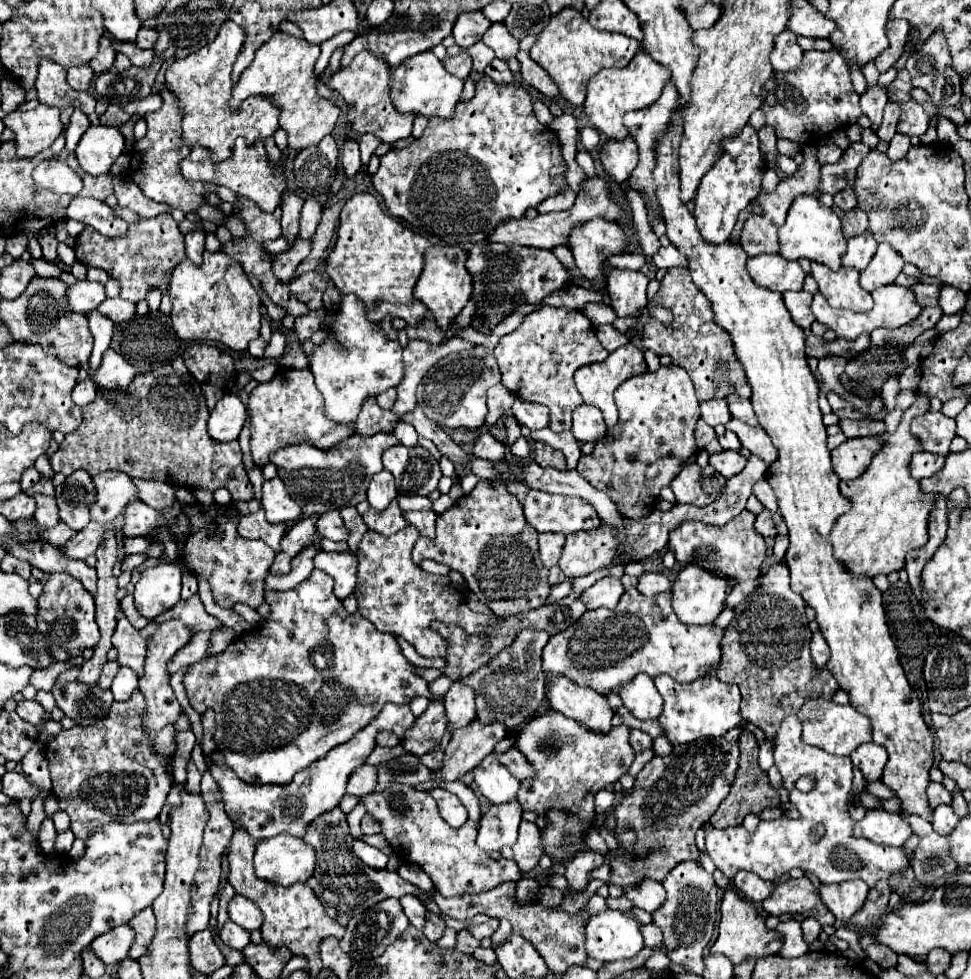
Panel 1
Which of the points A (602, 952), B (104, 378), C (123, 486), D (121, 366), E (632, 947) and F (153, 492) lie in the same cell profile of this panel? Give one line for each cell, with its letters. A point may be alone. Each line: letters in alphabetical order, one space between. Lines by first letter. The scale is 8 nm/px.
A E
B D
C
F

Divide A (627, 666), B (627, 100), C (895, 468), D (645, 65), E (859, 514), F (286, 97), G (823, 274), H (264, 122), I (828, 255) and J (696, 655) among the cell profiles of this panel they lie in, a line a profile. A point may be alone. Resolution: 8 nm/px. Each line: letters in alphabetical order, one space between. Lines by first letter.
A J
B D
C E
F
G
H
I

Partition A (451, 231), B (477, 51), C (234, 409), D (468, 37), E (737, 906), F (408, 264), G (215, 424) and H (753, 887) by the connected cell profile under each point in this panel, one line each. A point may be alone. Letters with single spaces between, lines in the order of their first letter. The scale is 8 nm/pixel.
A
B
C G
D
E
F
H

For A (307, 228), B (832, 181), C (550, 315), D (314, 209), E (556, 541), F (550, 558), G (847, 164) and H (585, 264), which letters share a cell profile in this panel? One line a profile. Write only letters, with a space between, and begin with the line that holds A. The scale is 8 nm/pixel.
A D
B G
C
E F
H

